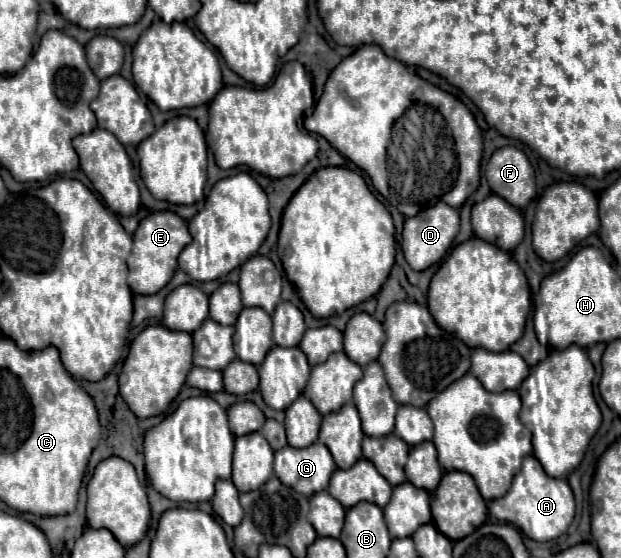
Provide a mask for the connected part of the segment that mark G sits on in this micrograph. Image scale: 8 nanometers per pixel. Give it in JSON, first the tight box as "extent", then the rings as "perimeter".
{"extent":[274,442,336,496],"perimeter":[[[314,442],[308,448],[286,446],[274,454],[274,474],[278,480],[304,496],[326,490],[334,470],[336,464],[330,450],[320,442]]]}

